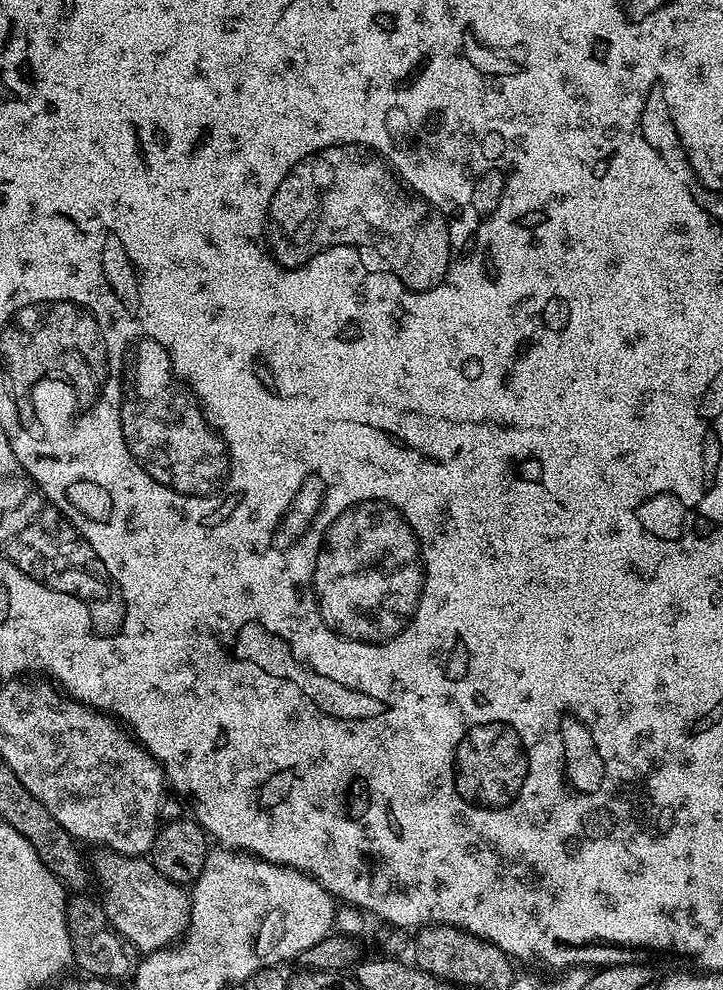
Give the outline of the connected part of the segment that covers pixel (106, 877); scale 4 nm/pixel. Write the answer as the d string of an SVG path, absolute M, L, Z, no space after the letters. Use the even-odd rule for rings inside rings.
M96 850L90 856L94 880L100 883L104 913L112 927L137 953L157 952L175 944L188 930L192 912L190 896L181 885L170 882L152 865L151 859L123 856L117 852Z

